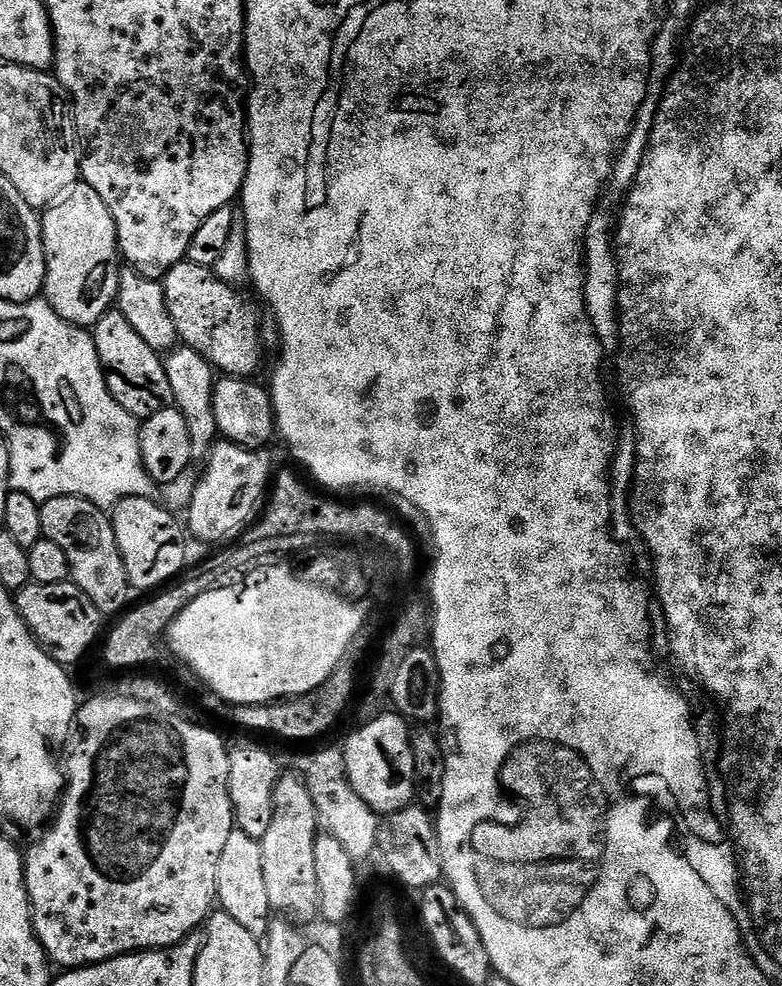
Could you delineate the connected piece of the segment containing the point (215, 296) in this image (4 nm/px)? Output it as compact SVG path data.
M187 262L174 265L162 283L166 310L174 318L177 337L187 347L198 350L224 376L252 378L257 375L264 348L260 345L260 312L251 295L243 296L239 287L225 284L214 275L213 269Z

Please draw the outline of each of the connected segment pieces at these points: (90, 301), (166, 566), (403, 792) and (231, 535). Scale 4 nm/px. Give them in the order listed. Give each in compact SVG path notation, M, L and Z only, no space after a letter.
M77 182L68 189L63 198L55 201L43 213L40 229L46 254L43 299L47 300L50 307L66 322L85 330L91 329L107 312L113 311L122 267L116 223L106 202L102 202L102 197L99 196L98 190L94 190L94 186Z
M131 496L118 501L110 512L114 538L118 538L118 550L126 566L128 583L133 589L156 590L175 581L188 560L189 537L185 529L162 505L155 504L156 502L147 496Z
M392 710L373 715L369 720L372 721L362 725L357 732L350 733L348 741L342 744L348 781L358 794L358 798L362 798L362 802L366 802L366 806L370 806L378 814L397 812L407 808L409 804L413 803L415 797L415 762L412 753L410 724L405 717Z
M227 442L217 443L216 446L204 468L204 477L197 482L192 501L188 504L188 516L192 521L186 524L187 531L204 544L239 541L259 520L274 476L274 467L267 451L243 448Z

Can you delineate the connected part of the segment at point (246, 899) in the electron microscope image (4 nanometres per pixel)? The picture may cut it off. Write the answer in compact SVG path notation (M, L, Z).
M233 830L230 838L226 838L226 846L218 857L218 882L216 883L216 898L219 907L234 922L246 926L250 934L264 938L268 935L270 915L273 911L270 894L266 894L266 877L262 875L262 846L259 840L250 838L250 834Z

